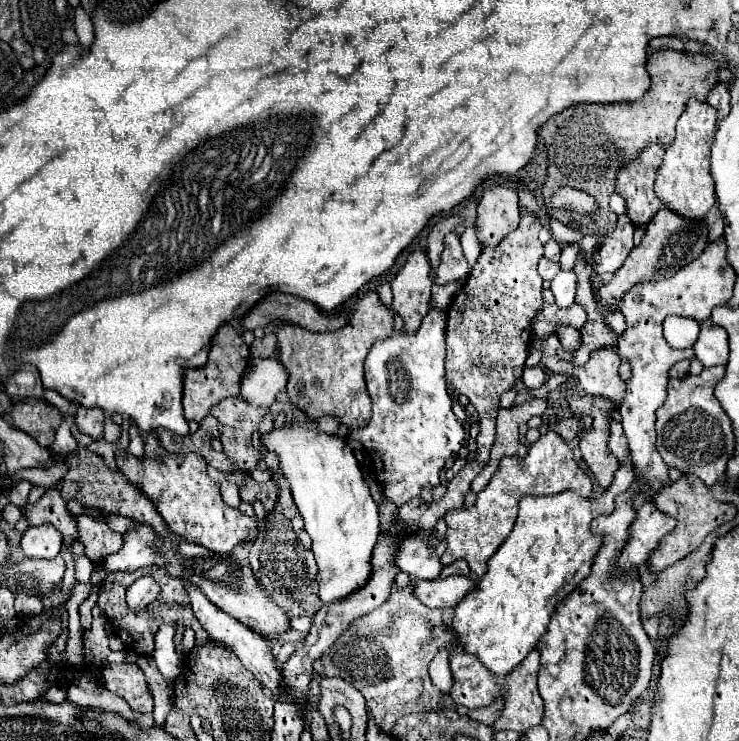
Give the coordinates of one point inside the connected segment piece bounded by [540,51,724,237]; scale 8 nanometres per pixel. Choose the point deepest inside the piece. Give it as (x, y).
(588, 144)

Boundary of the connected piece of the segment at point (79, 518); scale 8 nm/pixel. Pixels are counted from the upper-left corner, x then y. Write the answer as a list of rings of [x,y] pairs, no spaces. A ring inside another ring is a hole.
[[[86,513],[74,515],[74,521],[78,525],[78,539],[86,547],[84,553],[96,565],[102,563],[104,555],[116,553],[122,547],[122,535],[108,529],[104,521],[94,519],[94,517],[86,515]]]

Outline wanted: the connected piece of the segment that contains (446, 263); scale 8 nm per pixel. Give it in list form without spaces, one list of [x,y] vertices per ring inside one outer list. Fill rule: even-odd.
[[[450,233],[444,239],[444,253],[442,253],[442,263],[434,273],[434,283],[444,285],[444,283],[460,283],[462,277],[468,271],[468,263],[464,259],[462,247],[460,247],[460,239],[458,235]]]

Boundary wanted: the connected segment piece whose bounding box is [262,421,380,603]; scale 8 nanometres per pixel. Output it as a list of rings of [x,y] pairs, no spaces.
[[[294,421],[262,435],[262,445],[278,455],[280,469],[290,481],[294,503],[304,519],[304,531],[312,539],[320,601],[332,603],[348,597],[370,579],[372,549],[380,537],[378,505],[370,497],[352,449],[336,435],[318,433],[316,425],[308,421]]]

